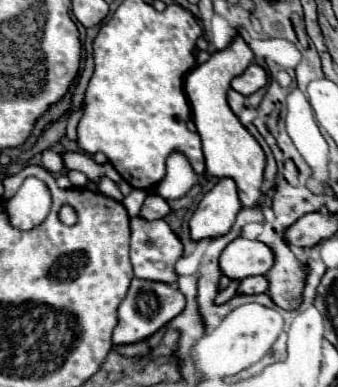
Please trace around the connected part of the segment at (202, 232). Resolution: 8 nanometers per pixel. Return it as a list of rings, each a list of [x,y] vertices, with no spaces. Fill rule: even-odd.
[[[220,179],[218,185],[202,197],[194,215],[190,217],[190,239],[202,241],[226,235],[232,229],[240,209],[242,205],[238,203],[234,183],[230,183],[230,179]]]

